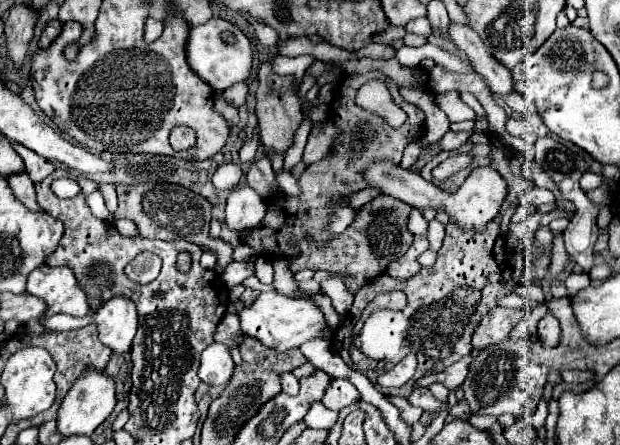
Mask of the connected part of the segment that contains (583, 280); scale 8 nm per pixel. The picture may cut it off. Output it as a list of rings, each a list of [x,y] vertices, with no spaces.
[[[584,270],[580,274],[570,274],[566,278],[566,290],[568,290],[568,298],[574,298],[582,288],[588,288],[590,286],[590,278],[588,278],[588,272],[590,270]]]

